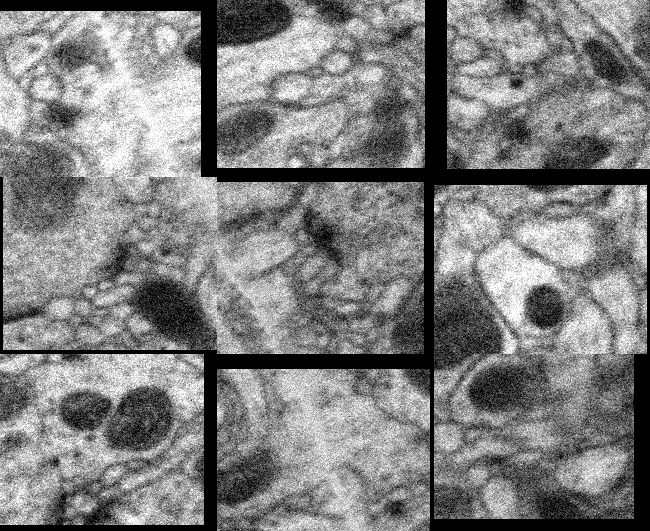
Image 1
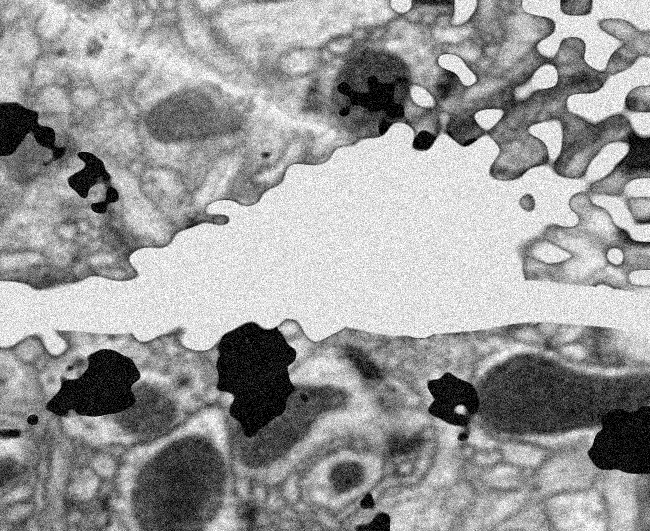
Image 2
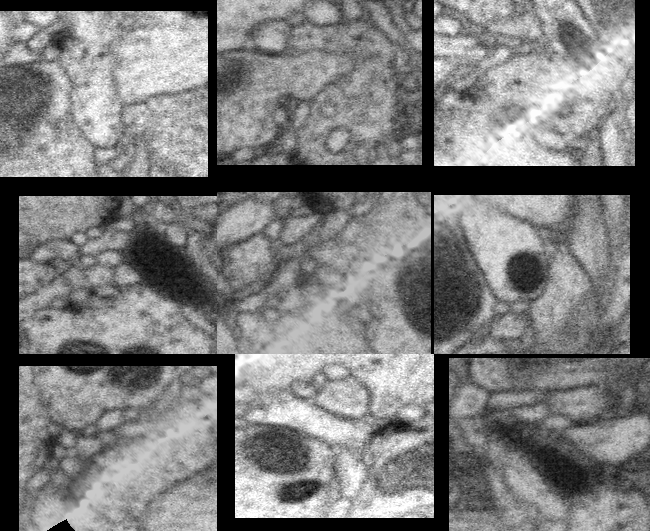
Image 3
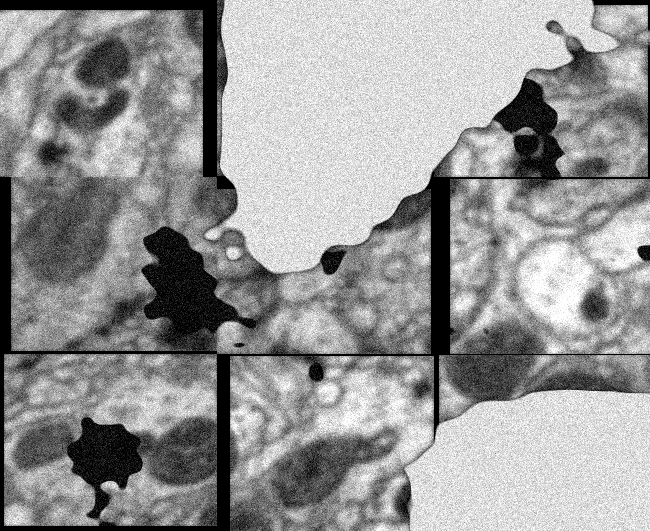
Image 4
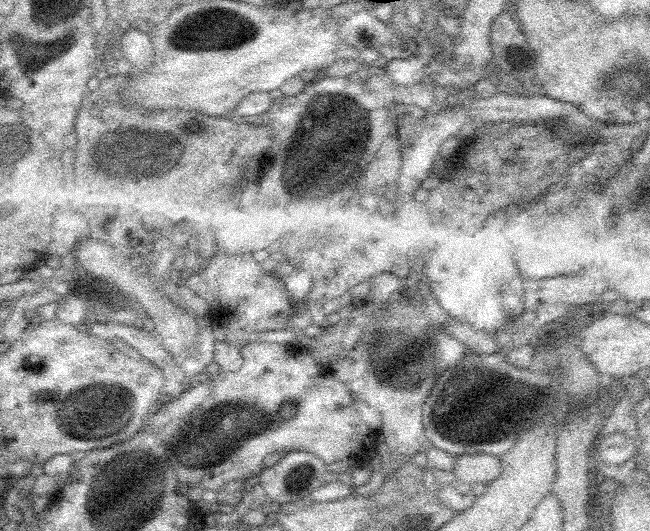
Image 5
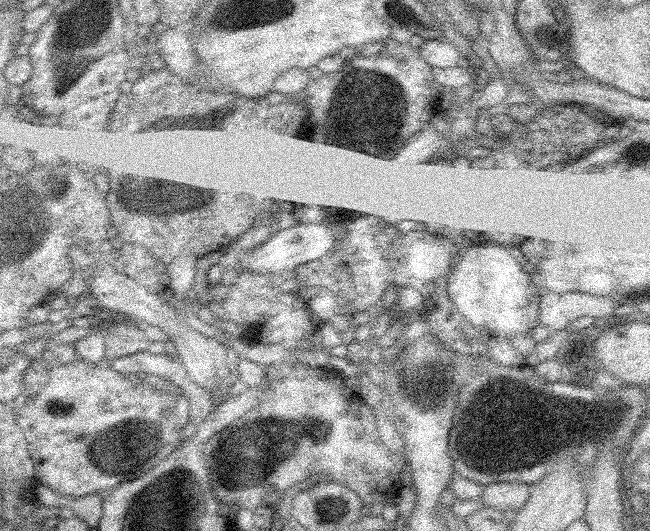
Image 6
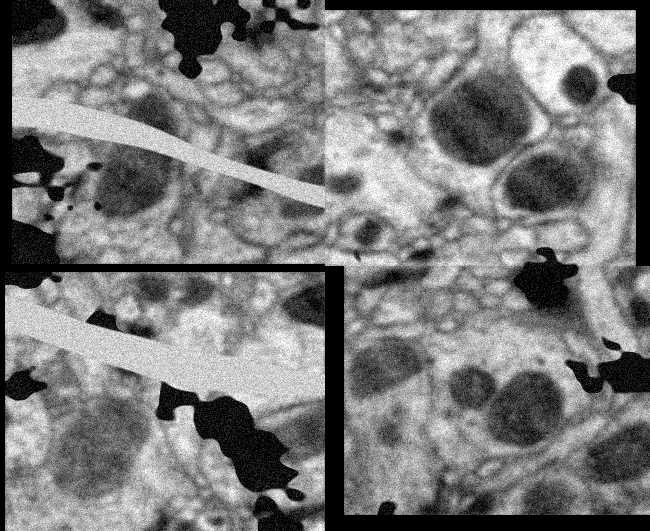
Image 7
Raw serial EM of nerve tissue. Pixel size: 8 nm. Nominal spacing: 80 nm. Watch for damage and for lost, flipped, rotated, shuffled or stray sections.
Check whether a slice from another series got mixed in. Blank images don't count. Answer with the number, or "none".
none

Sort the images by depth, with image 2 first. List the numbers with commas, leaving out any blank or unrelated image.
2, 6, 5, 4, 7, 1, 3

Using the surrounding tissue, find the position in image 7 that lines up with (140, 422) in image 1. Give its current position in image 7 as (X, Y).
(528, 411)

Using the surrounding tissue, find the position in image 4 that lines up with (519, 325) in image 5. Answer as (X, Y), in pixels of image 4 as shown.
(609, 320)

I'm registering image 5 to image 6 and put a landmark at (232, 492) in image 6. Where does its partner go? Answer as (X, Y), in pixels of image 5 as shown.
(196, 471)

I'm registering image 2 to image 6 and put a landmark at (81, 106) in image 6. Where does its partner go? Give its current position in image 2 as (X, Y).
(115, 64)

